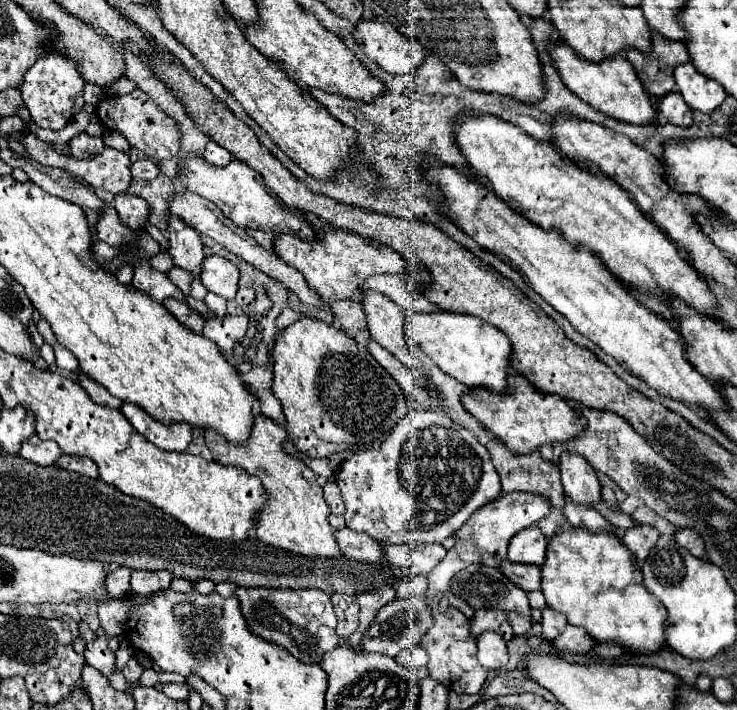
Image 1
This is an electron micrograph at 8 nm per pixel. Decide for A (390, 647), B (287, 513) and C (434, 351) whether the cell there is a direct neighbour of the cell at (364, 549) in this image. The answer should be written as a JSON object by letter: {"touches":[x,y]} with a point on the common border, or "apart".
{"A":"apart","B":{"touches":[336,542]},"C":"apart"}

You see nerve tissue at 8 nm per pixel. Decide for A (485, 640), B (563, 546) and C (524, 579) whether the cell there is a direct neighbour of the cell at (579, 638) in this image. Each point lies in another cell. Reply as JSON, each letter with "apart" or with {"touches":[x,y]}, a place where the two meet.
{"A":"apart","B":{"touches":[584,630]},"C":"apart"}

